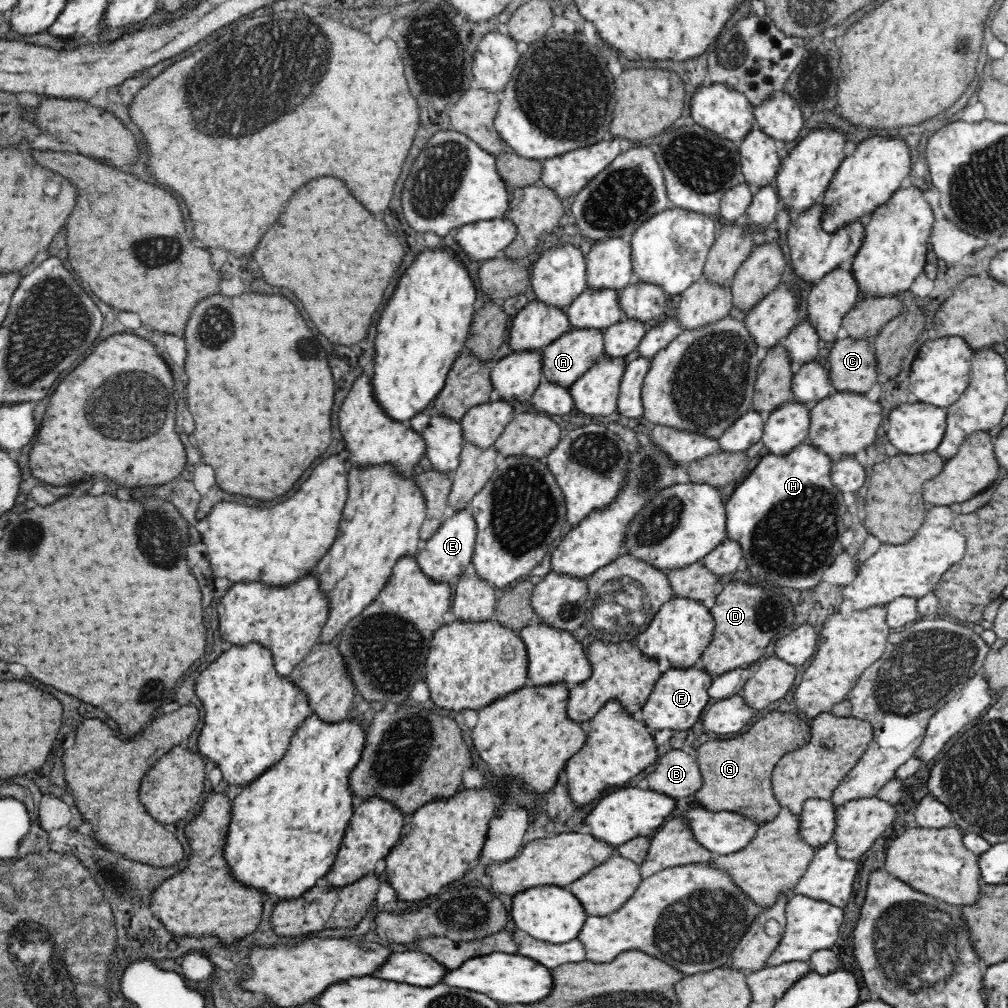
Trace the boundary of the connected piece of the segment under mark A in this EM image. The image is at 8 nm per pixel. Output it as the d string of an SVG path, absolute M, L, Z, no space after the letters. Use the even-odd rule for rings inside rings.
M570 330L541 351L543 376L569 388L604 356L602 330Z

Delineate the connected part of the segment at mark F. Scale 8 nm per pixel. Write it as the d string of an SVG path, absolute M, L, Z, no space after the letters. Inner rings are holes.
M664 667L660 678L654 685L654 690L650 693L646 704L642 706L642 720L649 728L654 730L688 730L692 728L702 716L705 708L712 702L709 695L709 688L712 684L713 676L702 669L672 668Z

